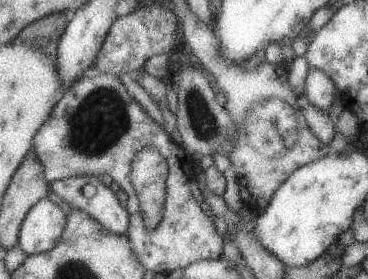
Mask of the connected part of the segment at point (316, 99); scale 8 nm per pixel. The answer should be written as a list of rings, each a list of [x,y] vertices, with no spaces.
[[[310,66],[305,81],[304,95],[320,111],[330,115],[330,107],[338,96],[335,81],[322,69]]]

